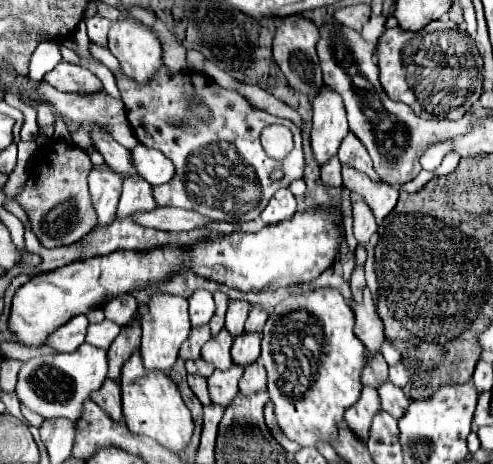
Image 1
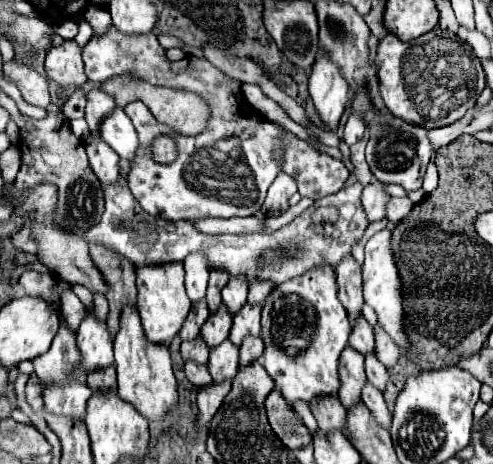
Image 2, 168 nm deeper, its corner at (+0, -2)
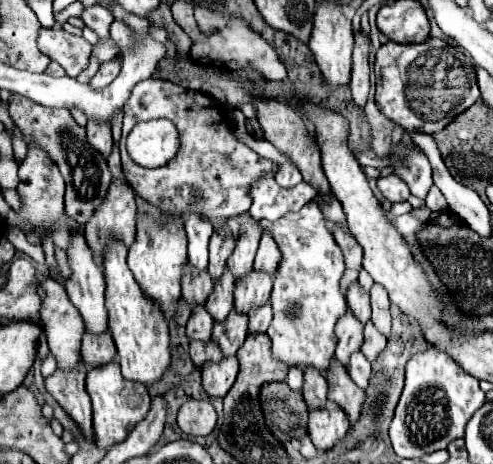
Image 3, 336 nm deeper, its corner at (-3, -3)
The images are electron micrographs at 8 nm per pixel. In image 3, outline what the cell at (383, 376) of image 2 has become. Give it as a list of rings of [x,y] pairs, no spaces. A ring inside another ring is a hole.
[[[369,321],[365,325],[365,341],[363,341],[363,355],[367,357],[369,363],[373,363],[383,351],[385,351],[385,345],[387,345],[387,339],[383,335],[379,335],[379,331],[375,331],[373,323]]]

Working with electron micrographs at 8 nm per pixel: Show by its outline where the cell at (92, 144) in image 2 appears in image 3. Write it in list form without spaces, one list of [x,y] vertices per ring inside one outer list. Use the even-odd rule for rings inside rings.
[[[87,123],[87,141],[105,159],[111,155],[111,149],[113,149],[111,127],[99,127],[99,123]]]

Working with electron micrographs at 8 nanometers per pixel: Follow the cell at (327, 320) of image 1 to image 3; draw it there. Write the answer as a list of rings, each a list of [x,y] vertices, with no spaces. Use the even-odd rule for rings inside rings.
[[[315,201],[307,203],[297,213],[287,213],[277,221],[259,221],[261,231],[269,233],[281,249],[281,265],[275,273],[271,291],[273,321],[267,335],[273,341],[273,355],[289,369],[313,367],[327,375],[329,363],[335,355],[337,335],[335,325],[347,311],[345,295],[339,289],[343,277],[343,253],[329,233],[323,213]]]

